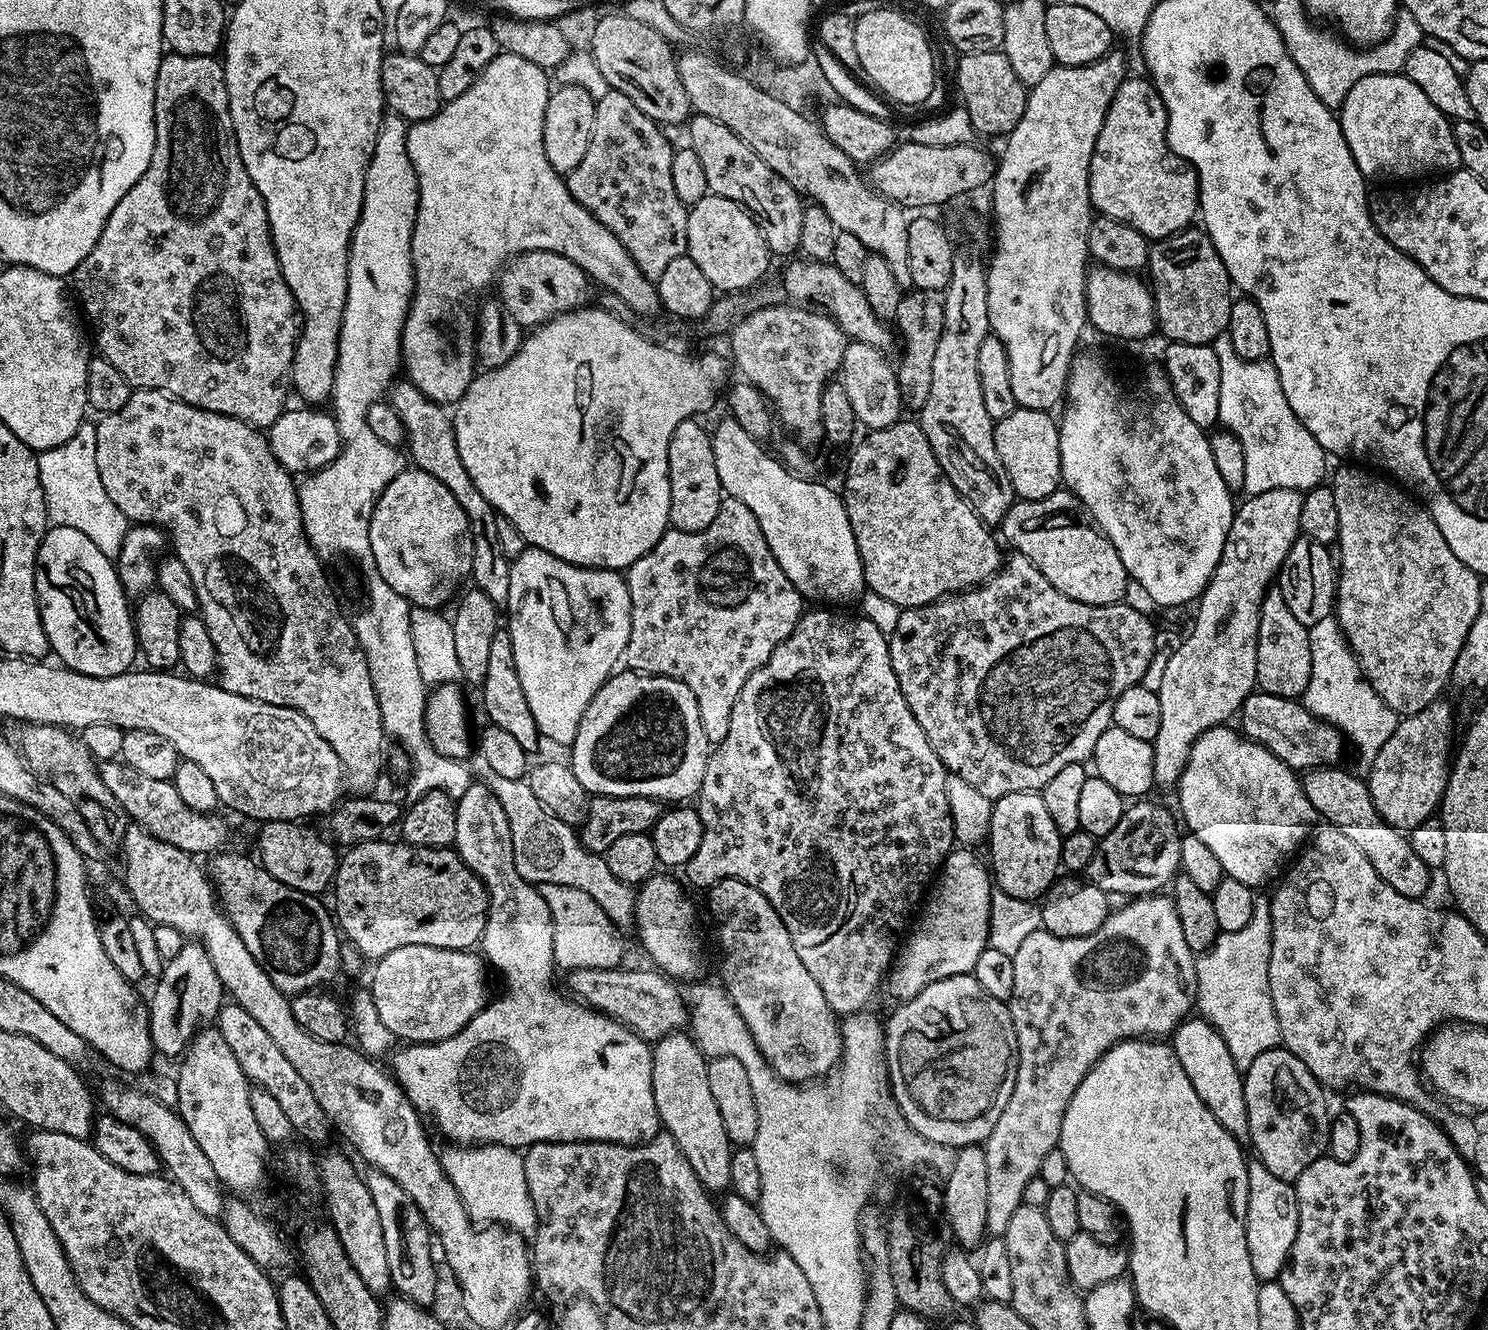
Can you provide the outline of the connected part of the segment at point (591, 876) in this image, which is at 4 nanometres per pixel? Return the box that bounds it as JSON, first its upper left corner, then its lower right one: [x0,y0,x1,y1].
[470,754,636,926]

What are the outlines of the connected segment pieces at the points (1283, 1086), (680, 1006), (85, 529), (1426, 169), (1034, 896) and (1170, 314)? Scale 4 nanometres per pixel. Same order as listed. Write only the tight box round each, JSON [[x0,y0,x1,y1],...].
[[1243,1046,1330,1182],[568,968,690,1042],[37,421,130,562],[1338,74,1461,182],[986,791,1060,901],[1146,230,1234,344]]

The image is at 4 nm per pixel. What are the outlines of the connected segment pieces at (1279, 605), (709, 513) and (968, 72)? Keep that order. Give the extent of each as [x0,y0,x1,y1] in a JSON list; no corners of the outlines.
[[1256,587,1311,700],[668,418,724,532],[956,50,1028,137]]

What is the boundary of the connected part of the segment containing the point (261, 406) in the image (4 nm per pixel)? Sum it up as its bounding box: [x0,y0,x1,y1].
[70,52,298,430]

